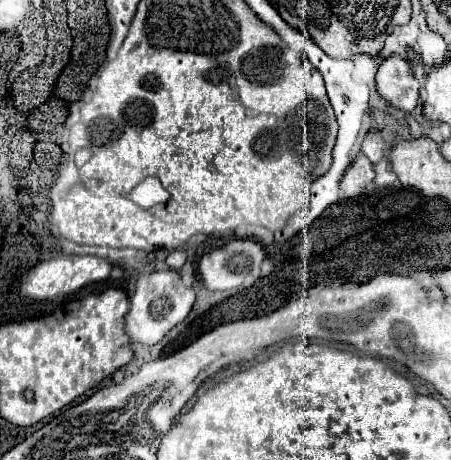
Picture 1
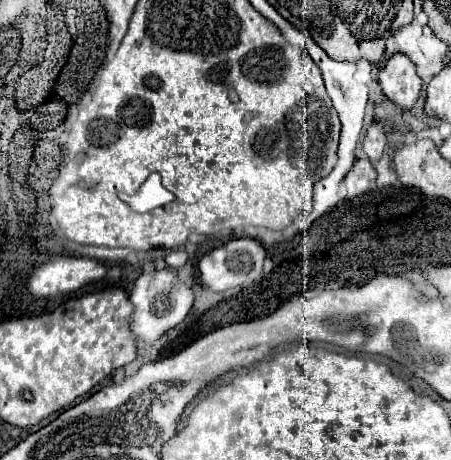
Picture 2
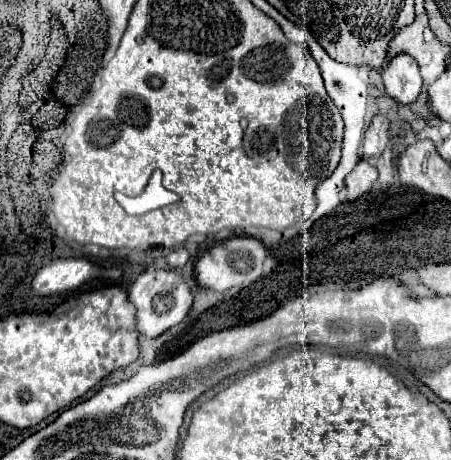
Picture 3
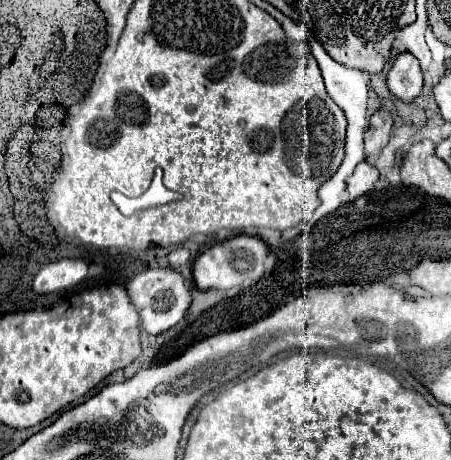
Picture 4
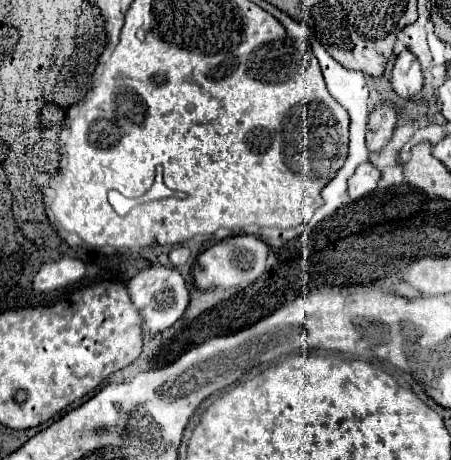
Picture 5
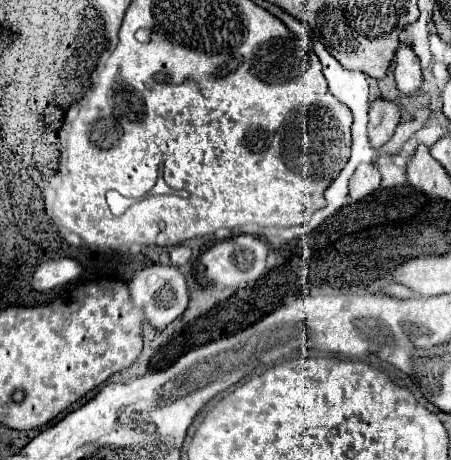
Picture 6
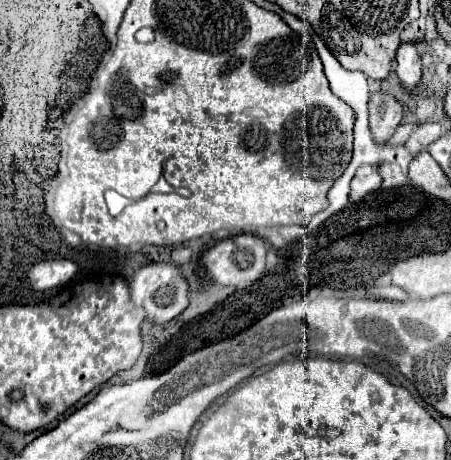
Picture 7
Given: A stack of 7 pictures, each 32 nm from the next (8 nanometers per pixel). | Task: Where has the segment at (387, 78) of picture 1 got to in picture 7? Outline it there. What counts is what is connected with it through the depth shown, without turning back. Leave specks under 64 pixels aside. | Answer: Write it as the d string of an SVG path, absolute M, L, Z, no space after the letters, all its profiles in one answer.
M404 42L398 48L398 56L396 56L396 74L400 78L400 82L406 88L414 88L420 82L420 72L422 72L422 58L416 50L414 42Z

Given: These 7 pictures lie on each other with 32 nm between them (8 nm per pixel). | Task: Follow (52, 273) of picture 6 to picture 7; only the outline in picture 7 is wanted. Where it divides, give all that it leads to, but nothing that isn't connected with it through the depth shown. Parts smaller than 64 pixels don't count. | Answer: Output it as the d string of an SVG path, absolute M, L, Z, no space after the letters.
M42 260L34 262L26 274L28 284L36 292L46 292L52 288L66 286L78 272L78 266L72 260Z

